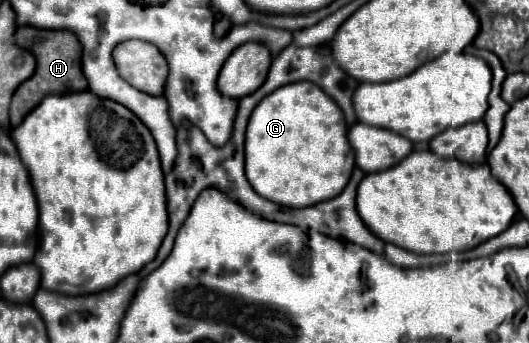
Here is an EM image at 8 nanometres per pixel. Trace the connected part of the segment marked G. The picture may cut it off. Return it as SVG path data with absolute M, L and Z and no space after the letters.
M292 82L262 98L254 108L246 130L246 176L252 188L282 206L302 208L340 194L354 170L354 150L346 138L346 120L340 106L314 82Z

